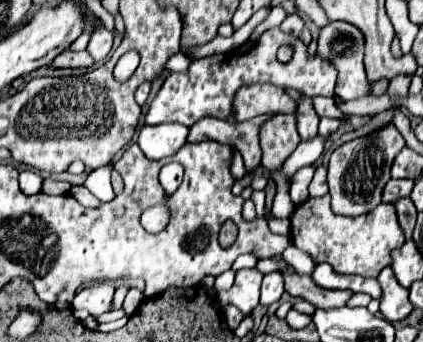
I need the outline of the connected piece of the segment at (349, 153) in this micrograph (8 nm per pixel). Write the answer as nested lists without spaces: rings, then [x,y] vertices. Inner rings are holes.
[[[389,124],[387,128],[371,136],[357,138],[353,142],[339,146],[331,156],[329,174],[327,174],[327,186],[329,186],[333,212],[341,216],[361,216],[361,214],[371,212],[375,206],[379,206],[381,192],[391,178],[389,170],[391,170],[393,158],[401,152],[403,146],[405,146],[405,140],[393,124]]]

